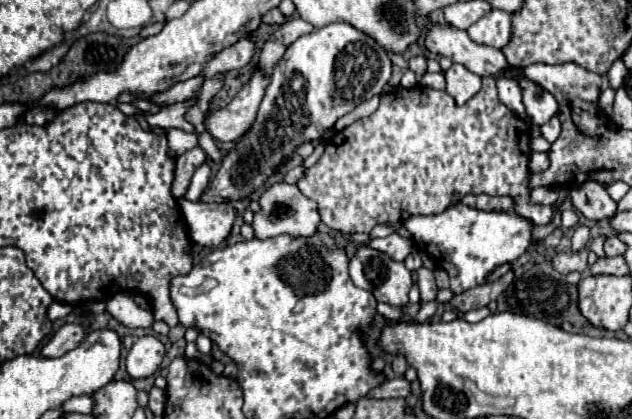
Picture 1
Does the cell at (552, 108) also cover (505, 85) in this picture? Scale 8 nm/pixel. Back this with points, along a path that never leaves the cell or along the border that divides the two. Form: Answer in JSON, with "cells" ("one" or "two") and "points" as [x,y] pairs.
{"cells":"two","points":[[516,78],[516,80],[520,83],[522,91],[521,95],[523,102],[523,114]]}

